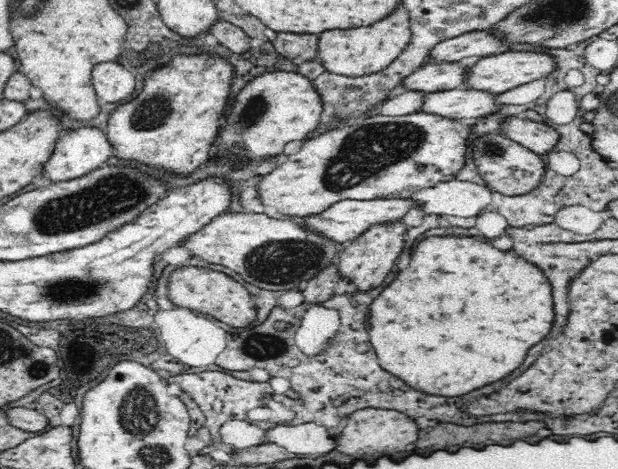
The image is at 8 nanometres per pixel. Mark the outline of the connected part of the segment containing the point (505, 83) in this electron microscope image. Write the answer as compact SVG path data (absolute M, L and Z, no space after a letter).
M516 51L500 53L499 55L492 54L478 59L476 65L472 65L468 69L464 87L477 89L478 91L487 91L492 94L504 93L509 89L514 89L518 85L530 83L534 80L548 79L556 72L556 60L553 55L544 53L534 53L526 51Z

